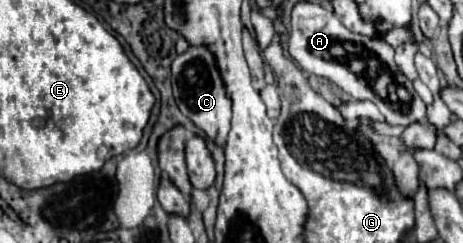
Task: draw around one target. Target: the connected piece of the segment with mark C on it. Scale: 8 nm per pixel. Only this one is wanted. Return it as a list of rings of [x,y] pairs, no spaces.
[[[190,46],[184,54],[176,56],[172,62],[172,90],[180,112],[186,114],[198,128],[202,128],[216,144],[224,144],[230,132],[232,100],[228,98],[216,58],[208,46]]]

